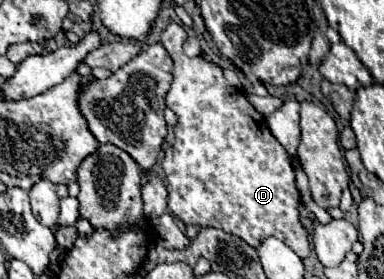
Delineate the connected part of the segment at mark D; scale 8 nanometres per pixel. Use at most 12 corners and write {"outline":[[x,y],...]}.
{"outline":[[171,22],[169,210],[299,258],[285,148]]}

